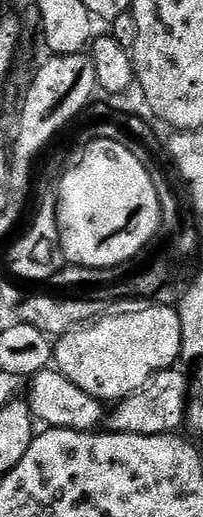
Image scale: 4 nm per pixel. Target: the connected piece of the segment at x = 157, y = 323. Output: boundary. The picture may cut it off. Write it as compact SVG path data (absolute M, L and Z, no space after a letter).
M152 302L134 314L114 314L85 324L54 344L54 367L78 390L86 390L95 400L119 402L147 387L152 376L171 369L180 360L182 322L175 307Z

